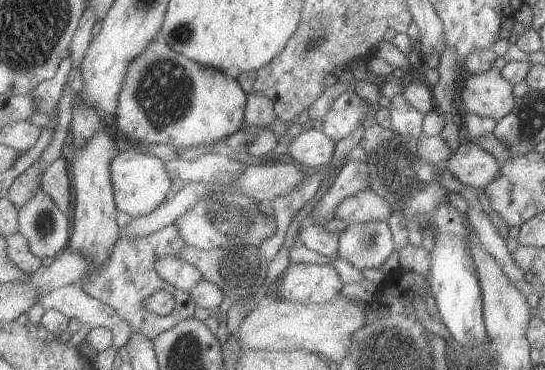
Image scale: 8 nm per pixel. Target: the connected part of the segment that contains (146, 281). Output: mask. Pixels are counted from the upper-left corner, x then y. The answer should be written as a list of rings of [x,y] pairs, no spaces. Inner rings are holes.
[[[178,223],[162,229],[152,236],[139,239],[122,238],[117,243],[113,257],[85,281],[83,289],[94,298],[108,303],[122,318],[126,319],[136,332],[143,332],[152,340],[166,331],[176,328],[186,319],[196,315],[196,301],[190,292],[180,291],[174,285],[162,278],[158,263],[163,258],[175,256],[182,258],[183,250],[189,247],[187,240],[182,236]],[[162,289],[170,289],[177,300],[177,311],[170,316],[158,316],[145,309],[145,300]]]

